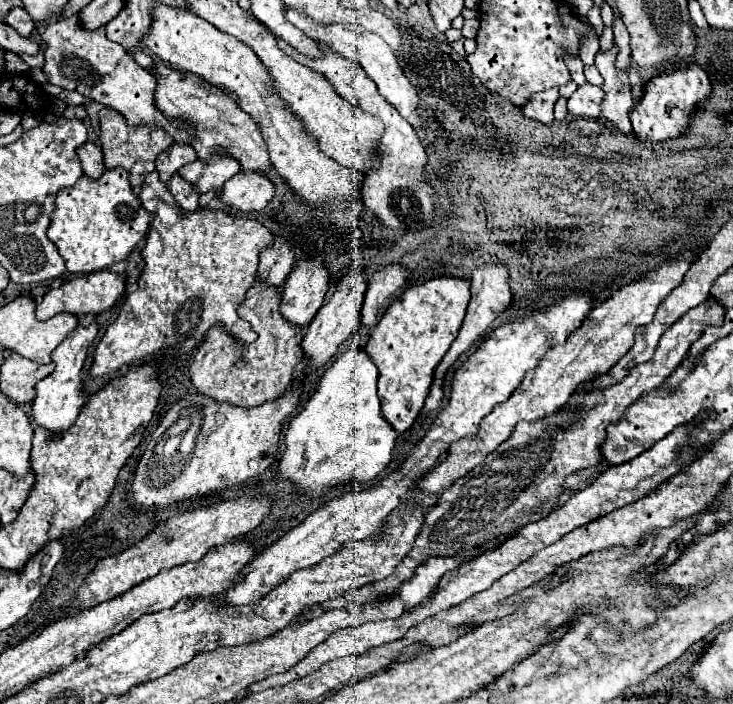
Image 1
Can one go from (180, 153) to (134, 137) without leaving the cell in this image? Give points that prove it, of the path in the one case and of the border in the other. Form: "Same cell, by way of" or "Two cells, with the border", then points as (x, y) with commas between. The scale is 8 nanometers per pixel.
Two cells, with the border (156, 171), (155, 162), (157, 156), (165, 152), (165, 150), (168, 150), (174, 143)

